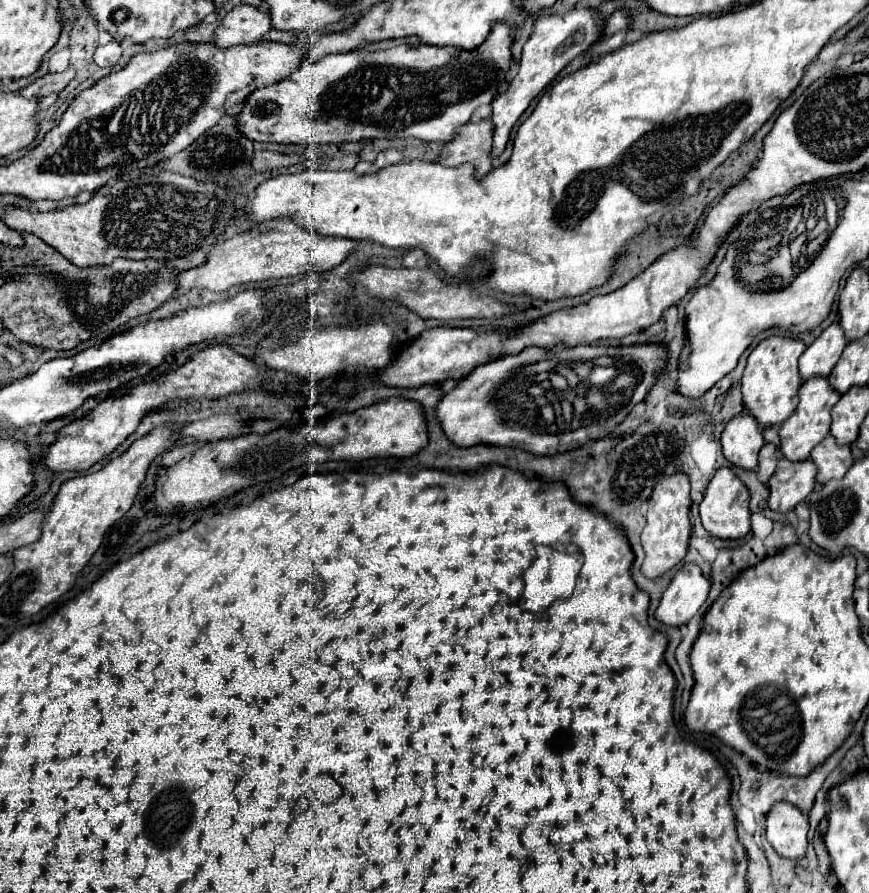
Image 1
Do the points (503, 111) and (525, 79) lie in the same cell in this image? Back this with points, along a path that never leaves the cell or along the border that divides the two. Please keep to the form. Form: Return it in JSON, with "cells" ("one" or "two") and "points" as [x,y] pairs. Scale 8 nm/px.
{"cells":"one","points":[[515,97]]}

